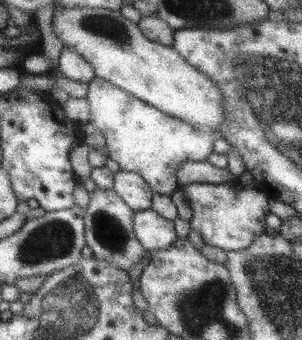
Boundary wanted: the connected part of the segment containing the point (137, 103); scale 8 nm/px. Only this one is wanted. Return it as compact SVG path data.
M94 76L88 82L85 100L89 104L89 120L87 123L95 126L95 130L101 132L108 149L108 157L118 164L120 170L139 174L139 177L143 178L153 193L171 196L178 189L175 170L183 162L189 162L189 160L193 160L193 162L205 161L207 154L213 152L213 141L218 137L213 134L213 131L193 129L191 125L149 106L146 102L135 98L135 96L117 88L117 86L113 86L103 78Z

